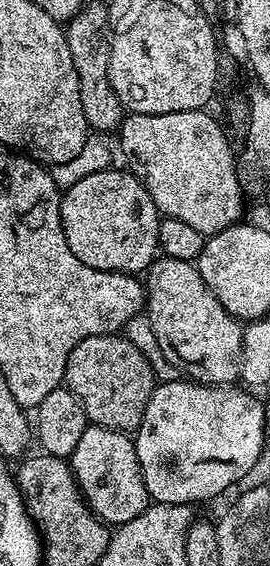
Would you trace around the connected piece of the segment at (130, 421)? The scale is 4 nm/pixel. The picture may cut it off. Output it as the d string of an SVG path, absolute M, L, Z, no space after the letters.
M123 334L82 338L66 362L64 384L82 402L89 421L103 428L131 433L140 427L158 381L150 362Z

